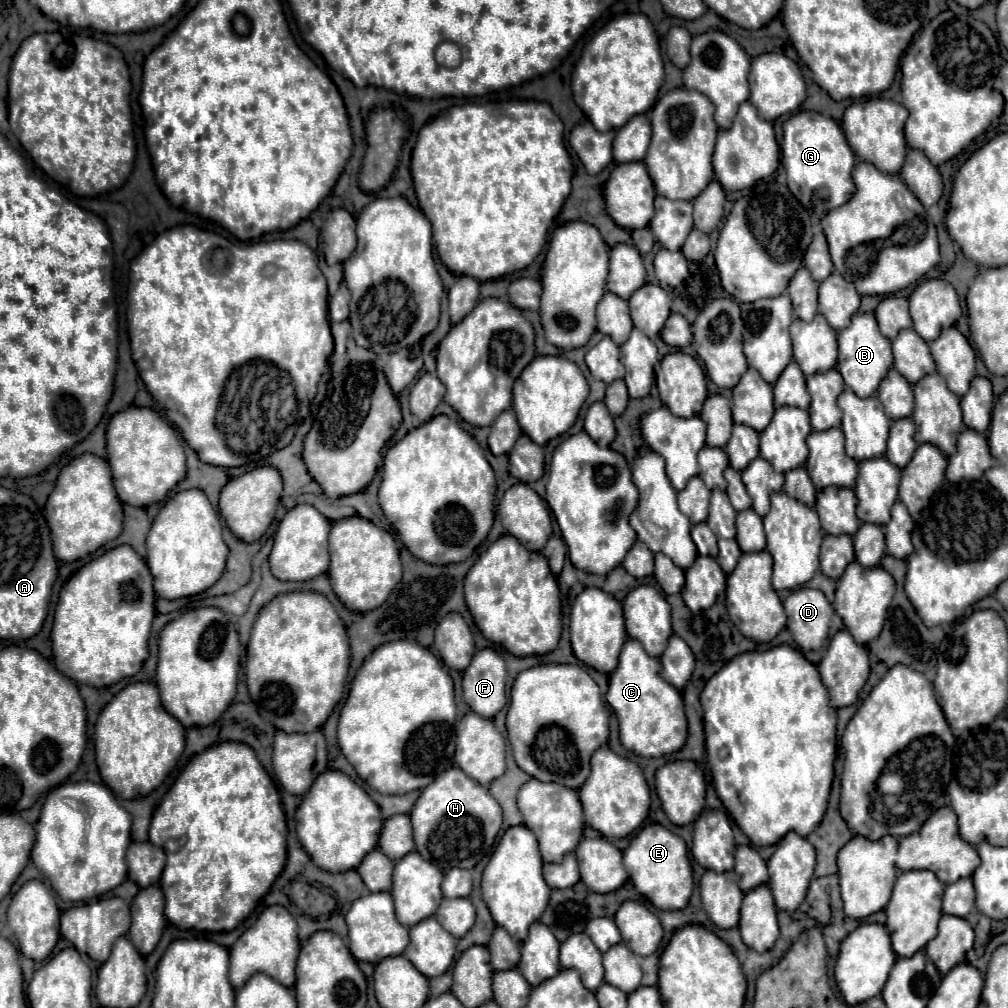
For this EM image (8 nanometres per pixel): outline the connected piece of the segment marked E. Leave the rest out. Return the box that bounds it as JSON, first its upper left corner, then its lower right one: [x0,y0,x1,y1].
[624,824,694,910]

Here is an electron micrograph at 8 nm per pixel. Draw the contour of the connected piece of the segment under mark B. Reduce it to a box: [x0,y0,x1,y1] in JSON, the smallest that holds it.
[836,314,892,396]

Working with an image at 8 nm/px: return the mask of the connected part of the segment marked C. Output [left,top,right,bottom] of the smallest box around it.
[606,638,688,758]

